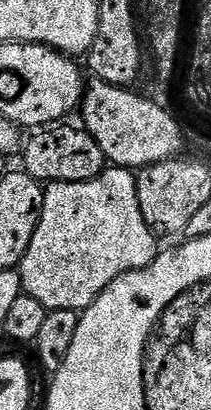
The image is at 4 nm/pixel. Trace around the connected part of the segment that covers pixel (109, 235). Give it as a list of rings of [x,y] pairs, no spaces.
[[[112,166],[98,178],[87,180],[86,182],[49,183],[44,188],[44,205],[42,206],[42,214],[38,222],[38,230],[34,230],[34,238],[30,238],[30,246],[18,265],[23,291],[27,295],[38,298],[38,302],[42,302],[42,306],[49,310],[74,310],[75,312],[83,313],[84,309],[89,308],[119,276],[150,266],[158,255],[156,240],[158,241],[157,233],[152,231],[151,226],[146,222],[146,218],[142,218],[142,206],[138,202],[138,190],[136,189],[136,176],[129,169]]]

